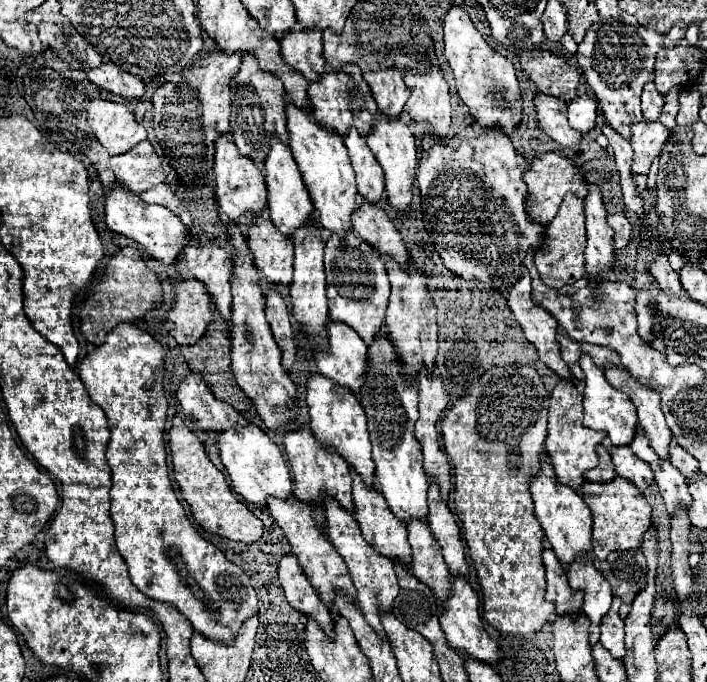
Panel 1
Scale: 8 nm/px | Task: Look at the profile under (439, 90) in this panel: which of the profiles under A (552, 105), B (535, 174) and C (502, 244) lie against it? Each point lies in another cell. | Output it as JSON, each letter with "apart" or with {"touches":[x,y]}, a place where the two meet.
{"A":"apart","B":"apart","C":{"touches":[439,136]}}

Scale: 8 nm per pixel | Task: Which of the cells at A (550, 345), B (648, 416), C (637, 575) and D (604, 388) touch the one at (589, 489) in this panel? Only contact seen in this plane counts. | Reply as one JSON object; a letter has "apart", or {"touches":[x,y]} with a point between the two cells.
{"A":"apart","B":"apart","C":{"touches":[615,550]},"D":"apart"}

